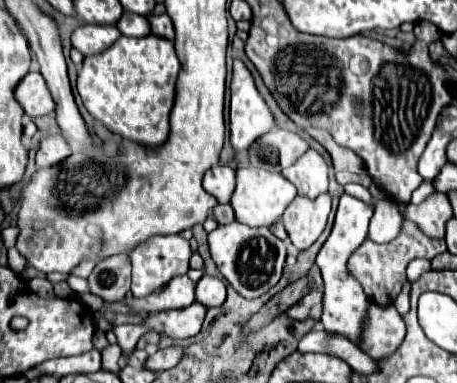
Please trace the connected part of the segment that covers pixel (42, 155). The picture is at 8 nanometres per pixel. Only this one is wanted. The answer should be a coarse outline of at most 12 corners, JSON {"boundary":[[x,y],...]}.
{"boundary":[[60,133],[46,135],[36,151],[36,165],[64,161],[70,147]]}

